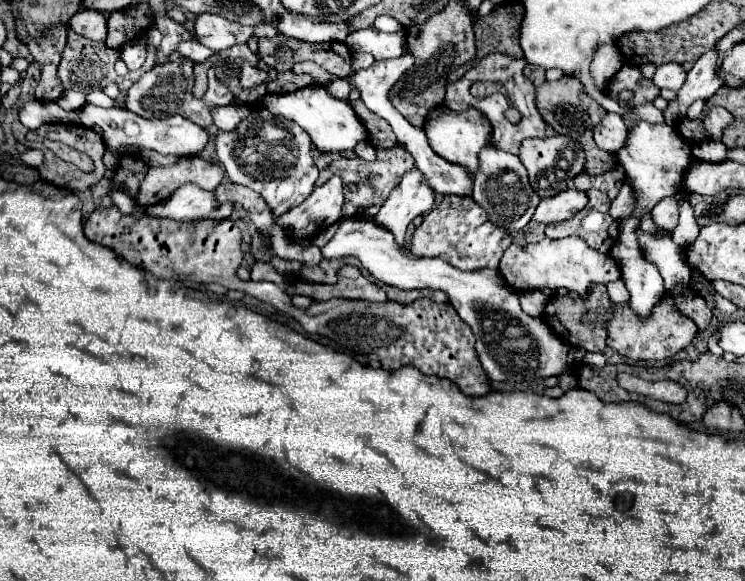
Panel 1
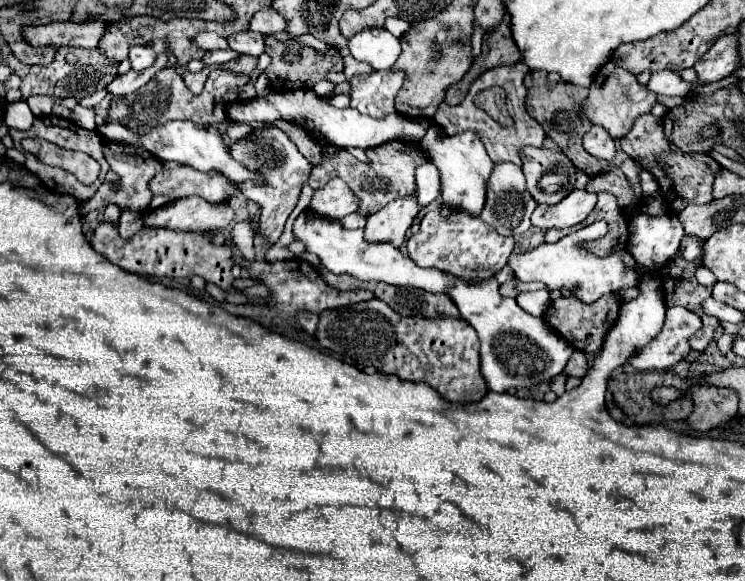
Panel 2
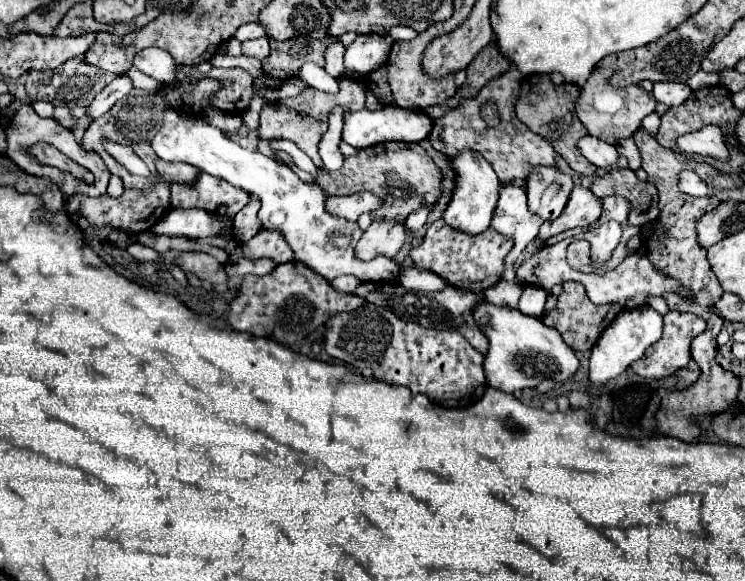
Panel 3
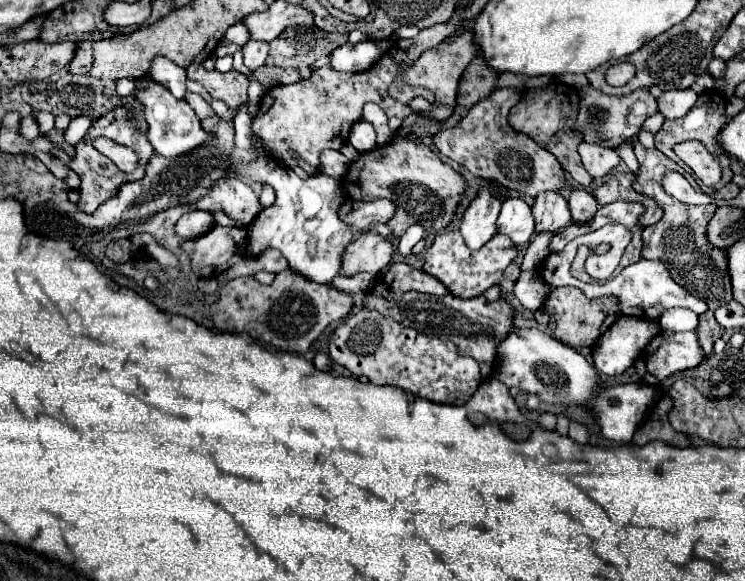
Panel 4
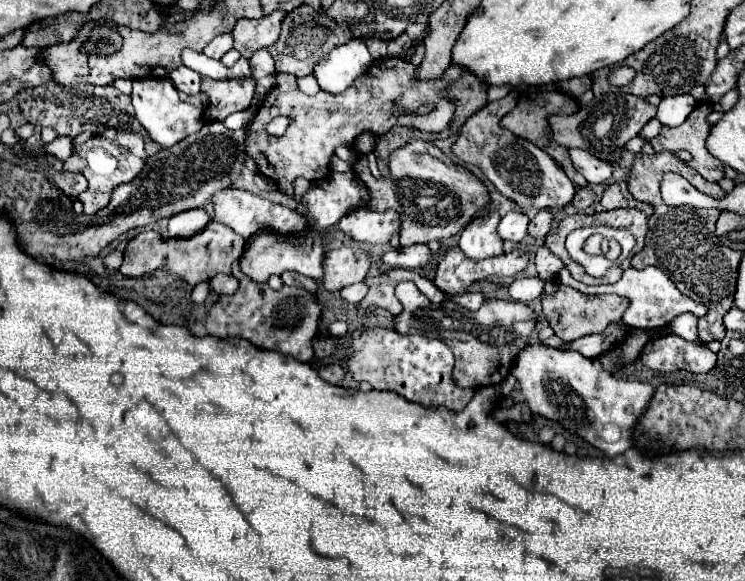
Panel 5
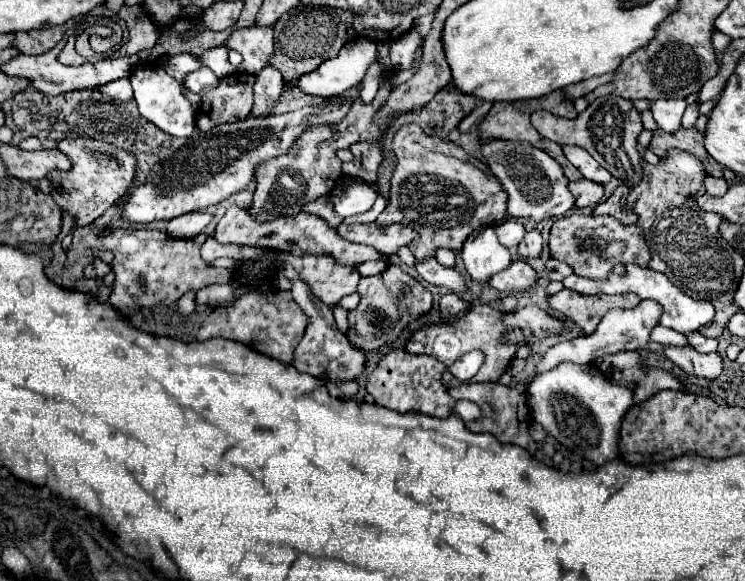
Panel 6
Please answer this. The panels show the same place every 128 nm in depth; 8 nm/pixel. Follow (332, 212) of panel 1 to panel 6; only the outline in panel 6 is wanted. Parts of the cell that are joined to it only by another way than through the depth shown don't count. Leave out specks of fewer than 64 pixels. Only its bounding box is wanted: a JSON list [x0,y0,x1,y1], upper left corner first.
[338,222,418,256]

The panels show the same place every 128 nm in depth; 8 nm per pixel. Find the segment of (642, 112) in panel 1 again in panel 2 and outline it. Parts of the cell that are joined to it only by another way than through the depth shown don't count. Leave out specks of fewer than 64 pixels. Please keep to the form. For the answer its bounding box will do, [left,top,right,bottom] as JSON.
[620,114,720,216]

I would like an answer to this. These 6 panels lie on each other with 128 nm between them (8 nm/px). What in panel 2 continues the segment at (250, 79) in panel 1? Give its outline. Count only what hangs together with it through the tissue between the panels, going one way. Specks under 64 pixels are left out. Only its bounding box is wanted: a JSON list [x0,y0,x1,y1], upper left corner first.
[106,68,248,134]

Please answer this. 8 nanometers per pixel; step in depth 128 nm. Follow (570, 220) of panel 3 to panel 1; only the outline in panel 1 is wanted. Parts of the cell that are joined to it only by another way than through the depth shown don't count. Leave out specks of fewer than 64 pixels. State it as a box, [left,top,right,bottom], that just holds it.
[532,190,588,224]

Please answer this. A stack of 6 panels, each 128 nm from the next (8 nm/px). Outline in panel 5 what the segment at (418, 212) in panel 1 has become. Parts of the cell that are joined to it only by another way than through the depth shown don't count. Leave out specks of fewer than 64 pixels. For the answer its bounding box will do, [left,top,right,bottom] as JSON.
[320,244,370,292]

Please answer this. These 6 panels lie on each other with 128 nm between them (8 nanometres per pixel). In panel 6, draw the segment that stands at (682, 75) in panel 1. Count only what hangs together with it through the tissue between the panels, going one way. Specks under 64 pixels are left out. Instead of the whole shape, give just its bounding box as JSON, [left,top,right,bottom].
[650,100,686,132]

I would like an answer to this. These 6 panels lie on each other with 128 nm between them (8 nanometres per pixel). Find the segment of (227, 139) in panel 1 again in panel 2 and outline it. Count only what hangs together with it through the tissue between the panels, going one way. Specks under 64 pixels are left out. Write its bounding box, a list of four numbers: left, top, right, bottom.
[232,128,312,246]

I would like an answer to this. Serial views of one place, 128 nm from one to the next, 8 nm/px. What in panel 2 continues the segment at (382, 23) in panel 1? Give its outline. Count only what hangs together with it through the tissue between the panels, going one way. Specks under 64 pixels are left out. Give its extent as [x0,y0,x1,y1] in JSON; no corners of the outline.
[386,18,410,38]

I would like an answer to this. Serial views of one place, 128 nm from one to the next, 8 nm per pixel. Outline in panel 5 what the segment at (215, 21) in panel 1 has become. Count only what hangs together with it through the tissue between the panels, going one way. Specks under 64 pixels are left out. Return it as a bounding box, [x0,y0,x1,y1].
[250,50,276,80]

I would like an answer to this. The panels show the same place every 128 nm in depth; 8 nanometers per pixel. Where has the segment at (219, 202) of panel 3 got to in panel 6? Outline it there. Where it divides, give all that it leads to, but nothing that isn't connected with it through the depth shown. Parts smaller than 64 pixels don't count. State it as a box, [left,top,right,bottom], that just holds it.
[214,208,356,258]

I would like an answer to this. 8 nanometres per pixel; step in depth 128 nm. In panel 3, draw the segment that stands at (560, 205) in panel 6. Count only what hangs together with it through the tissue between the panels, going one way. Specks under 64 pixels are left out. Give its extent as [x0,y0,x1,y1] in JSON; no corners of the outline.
[428,70,556,182]

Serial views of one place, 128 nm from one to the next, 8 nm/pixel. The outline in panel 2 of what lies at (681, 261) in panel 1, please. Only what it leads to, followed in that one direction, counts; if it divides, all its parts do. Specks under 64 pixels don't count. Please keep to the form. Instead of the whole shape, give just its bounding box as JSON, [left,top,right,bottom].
[628,214,684,270]

